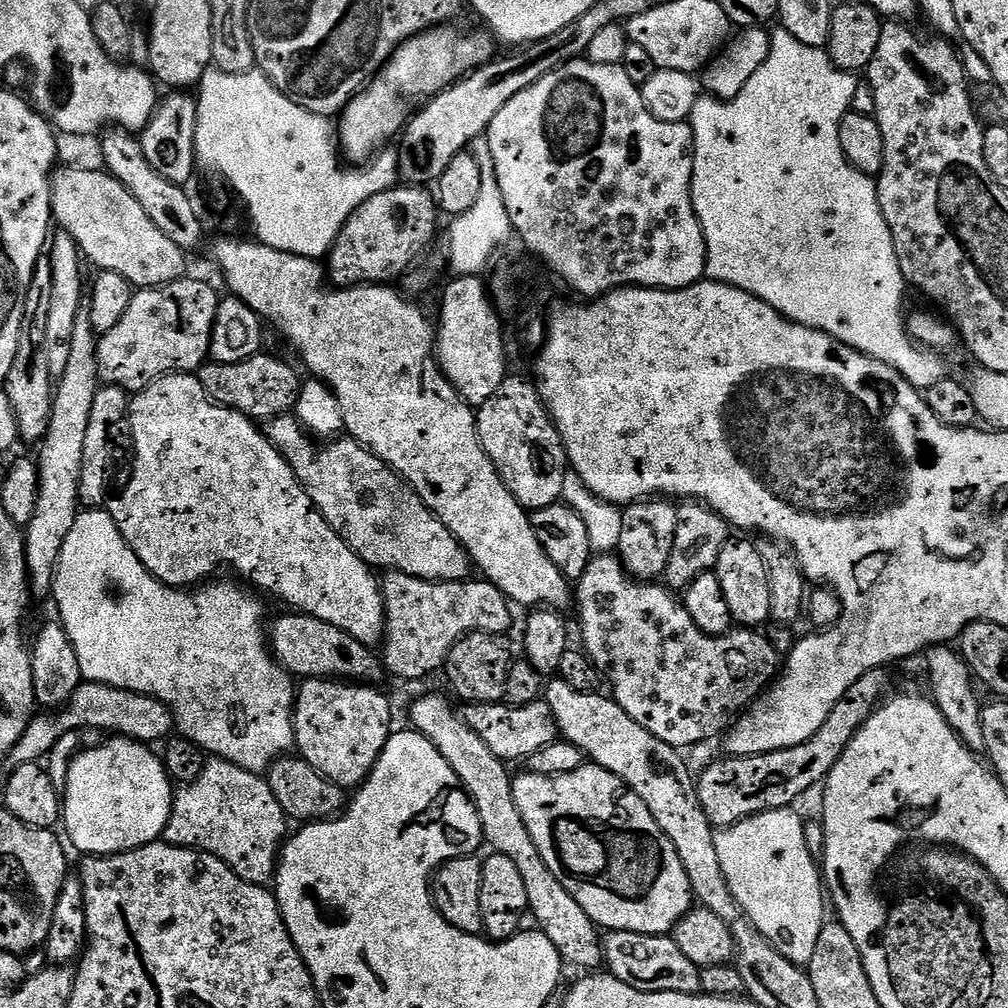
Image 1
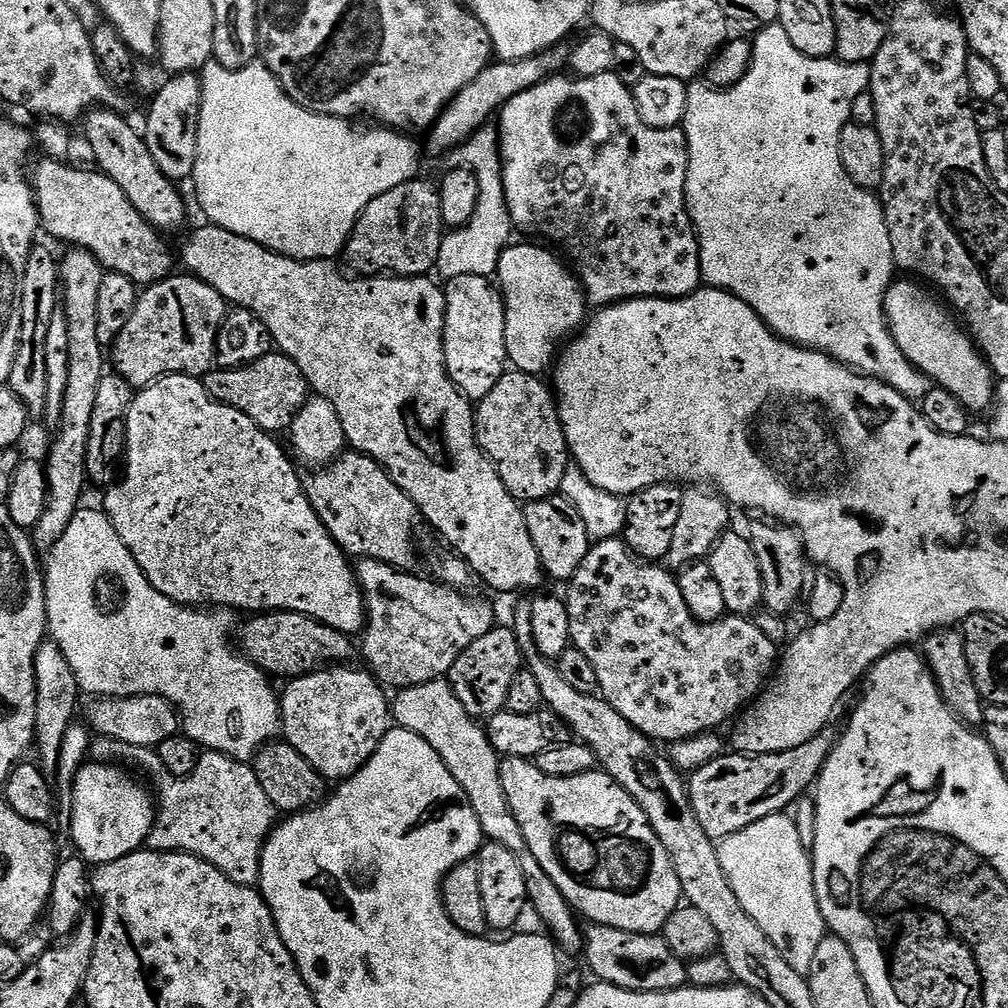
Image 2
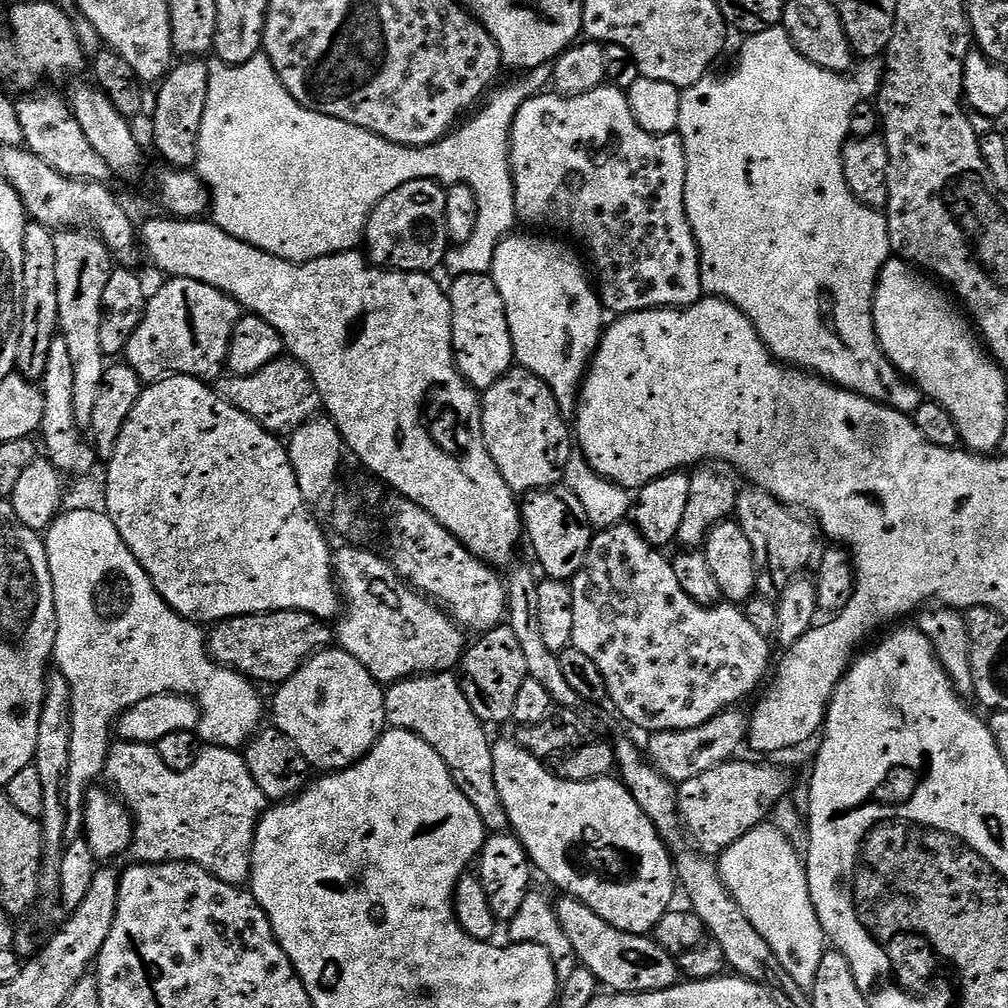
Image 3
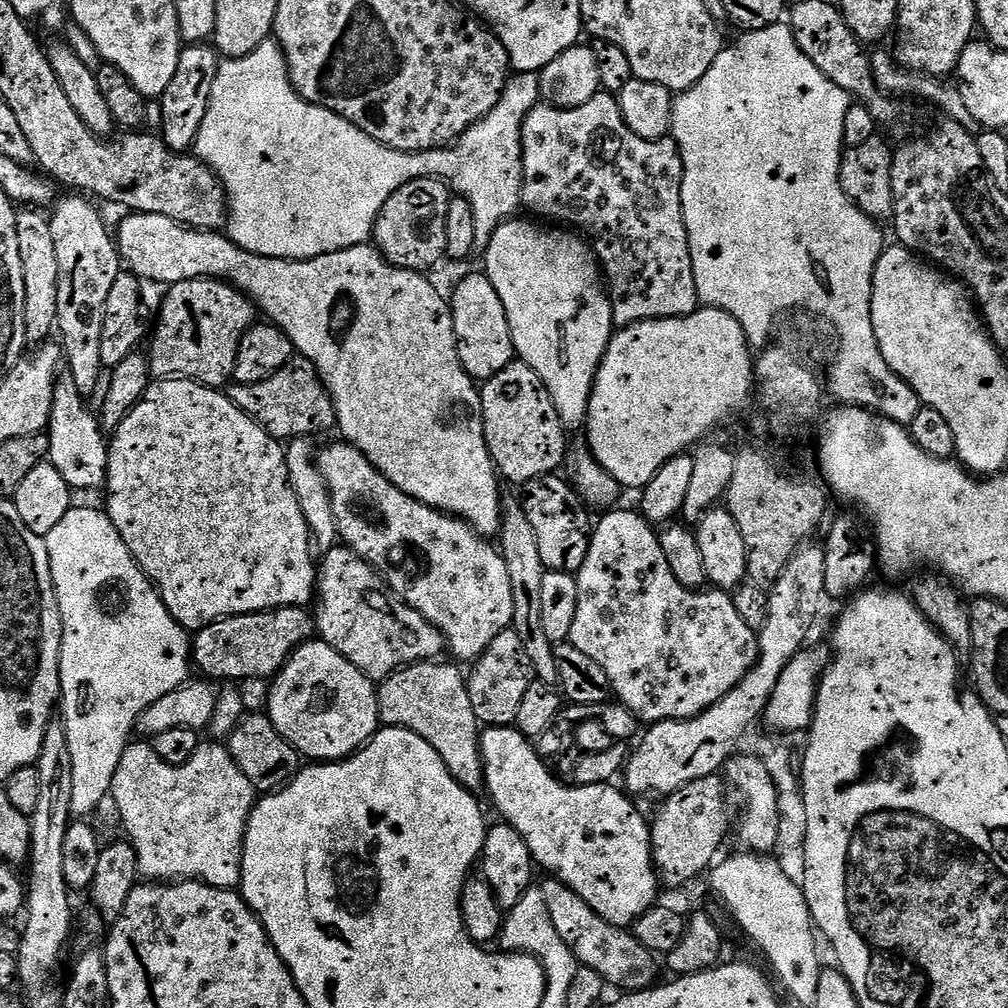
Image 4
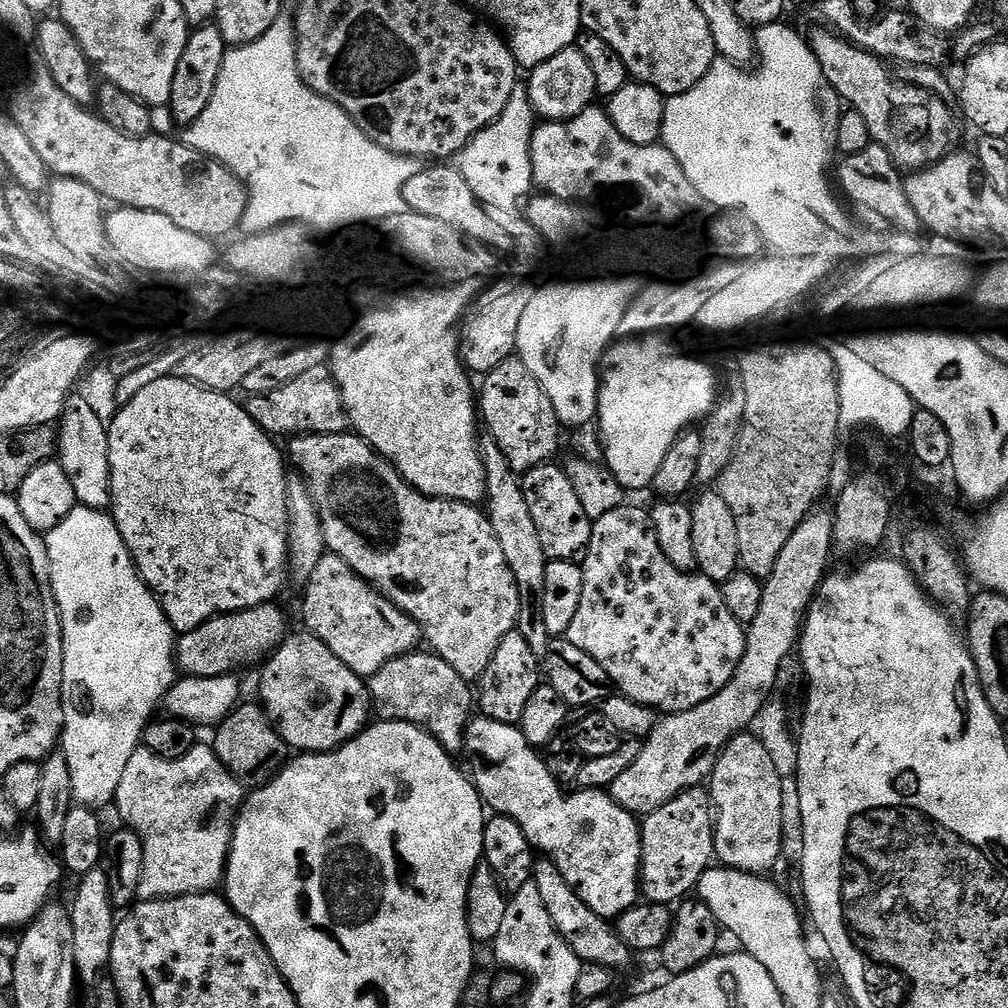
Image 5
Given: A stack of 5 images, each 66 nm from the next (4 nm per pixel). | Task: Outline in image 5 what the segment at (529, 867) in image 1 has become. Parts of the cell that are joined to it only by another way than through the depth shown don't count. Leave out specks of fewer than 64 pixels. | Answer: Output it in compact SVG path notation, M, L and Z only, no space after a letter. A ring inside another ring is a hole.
M417 650L409 656L399 656L368 681L375 715L380 720L400 720L429 732L450 754L464 751L464 731L474 712L474 692L469 681L463 680L442 657L428 650Z

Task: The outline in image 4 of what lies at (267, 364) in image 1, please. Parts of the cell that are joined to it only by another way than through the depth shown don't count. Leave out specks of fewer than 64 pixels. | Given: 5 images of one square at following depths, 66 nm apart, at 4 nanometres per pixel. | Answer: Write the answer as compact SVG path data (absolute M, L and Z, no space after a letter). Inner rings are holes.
M293 355L292 361L282 370L262 378L262 382L249 384L229 383L226 395L241 408L258 426L266 430L276 440L281 442L294 441L301 438L312 438L315 432L328 432L336 428L336 411L334 402L320 381L316 367L305 356Z

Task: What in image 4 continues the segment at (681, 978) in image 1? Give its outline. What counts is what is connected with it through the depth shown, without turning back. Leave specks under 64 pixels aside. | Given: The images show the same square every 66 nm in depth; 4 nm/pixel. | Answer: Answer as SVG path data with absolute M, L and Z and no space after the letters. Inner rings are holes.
M544 879L548 880L539 881L538 887L542 892L543 901L546 902L547 913L550 914L559 937L566 942L566 945L574 953L580 966L590 970L598 970L598 974L602 974L605 985L612 987L613 984L616 988L624 988L620 990L625 993L642 992L657 983L656 975L659 974L660 968L662 972L662 964L655 952L647 949L628 928L614 926L610 922L606 922L606 918L602 918L594 910L590 910L590 906L586 906L586 902L582 902L582 898L578 898L578 894L574 894L574 890L570 890L570 886L563 884L560 879Z

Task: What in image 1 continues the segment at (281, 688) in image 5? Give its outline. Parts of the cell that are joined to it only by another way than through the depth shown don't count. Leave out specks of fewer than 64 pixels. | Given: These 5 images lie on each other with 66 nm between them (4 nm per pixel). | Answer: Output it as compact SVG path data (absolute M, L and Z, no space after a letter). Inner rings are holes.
M308 678L297 687L296 707L292 710L295 751L318 774L342 789L352 790L363 784L394 731L392 704L380 690L359 682L327 678Z

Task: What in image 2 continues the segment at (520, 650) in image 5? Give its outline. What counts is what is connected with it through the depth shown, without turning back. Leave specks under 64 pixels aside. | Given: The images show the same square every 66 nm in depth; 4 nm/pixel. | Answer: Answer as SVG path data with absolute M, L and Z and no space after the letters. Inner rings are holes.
M497 626L491 628L478 642L470 642L462 654L450 666L447 681L454 694L458 694L458 702L466 706L466 710L477 718L487 718L496 712L503 712L508 707L506 697L510 694L510 686L514 683L514 674L522 670L524 655L518 650L518 638L511 627Z

